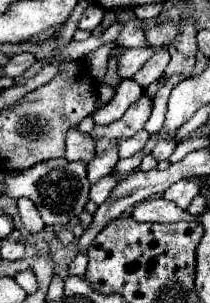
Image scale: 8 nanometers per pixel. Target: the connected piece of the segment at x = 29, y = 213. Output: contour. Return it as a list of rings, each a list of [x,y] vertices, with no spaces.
[[[20,198],[18,200],[18,212],[20,212],[20,218],[22,218],[24,228],[32,236],[36,236],[36,234],[40,234],[44,230],[44,222],[40,220],[40,214],[38,214],[34,202],[30,202],[28,198]]]

